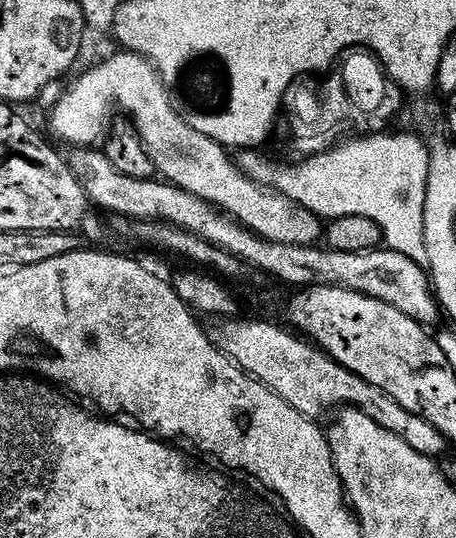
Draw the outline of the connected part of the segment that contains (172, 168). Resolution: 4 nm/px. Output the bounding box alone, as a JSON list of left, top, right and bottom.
[52,51,322,246]

